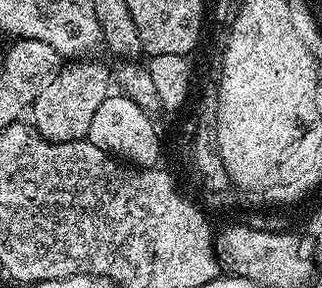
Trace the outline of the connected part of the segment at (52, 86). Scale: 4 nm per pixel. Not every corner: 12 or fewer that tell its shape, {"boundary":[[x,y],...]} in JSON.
{"boundary":[[92,58],[68,62],[38,94],[32,127],[83,140],[110,94]]}

